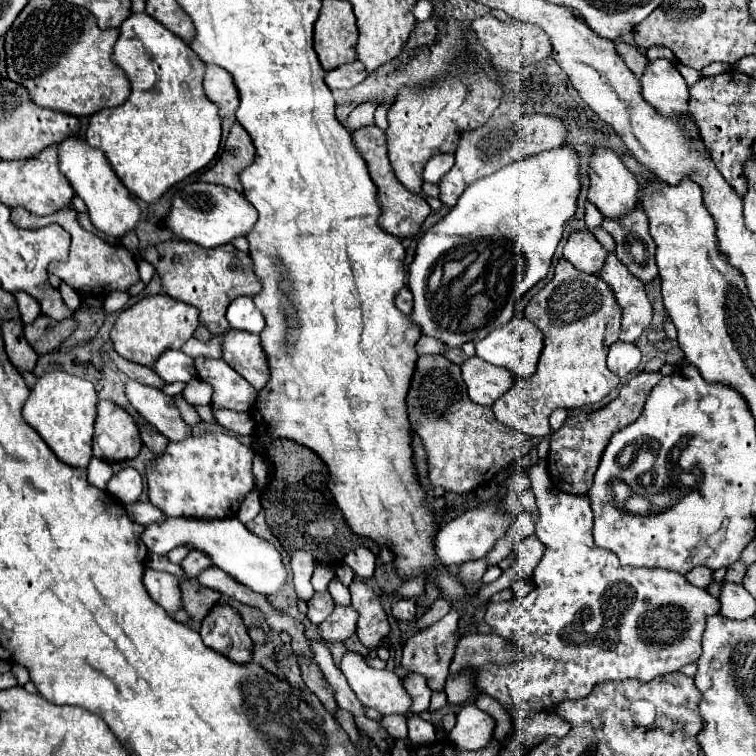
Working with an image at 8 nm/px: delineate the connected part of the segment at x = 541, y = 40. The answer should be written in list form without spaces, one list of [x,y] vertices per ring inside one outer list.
[[[484,15],[472,21],[472,29],[476,31],[480,43],[486,47],[486,51],[492,55],[492,63],[504,71],[504,73],[512,73],[518,71],[520,67],[526,65],[534,65],[542,59],[546,59],[552,51],[552,43],[548,39],[548,35],[544,33],[542,27],[534,25],[534,23],[522,23],[516,19],[510,21],[500,21],[494,15]]]

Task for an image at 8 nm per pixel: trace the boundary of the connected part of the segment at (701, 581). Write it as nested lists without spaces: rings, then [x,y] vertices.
[[[694,567],[690,573],[686,573],[686,579],[692,583],[692,585],[696,585],[696,587],[702,587],[702,589],[706,589],[714,579],[712,579],[712,569],[708,569],[708,567]]]

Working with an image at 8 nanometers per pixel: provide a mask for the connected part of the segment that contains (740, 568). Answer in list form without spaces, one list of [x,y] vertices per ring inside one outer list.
[[[736,561],[736,563],[732,563],[732,565],[728,567],[724,581],[728,581],[728,583],[742,583],[744,573],[746,573],[746,567],[744,567],[740,561]]]

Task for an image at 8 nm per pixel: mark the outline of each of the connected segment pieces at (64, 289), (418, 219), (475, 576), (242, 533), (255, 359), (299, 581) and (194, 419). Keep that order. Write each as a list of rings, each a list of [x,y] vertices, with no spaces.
[[[63,281],[59,286],[59,291],[61,293],[64,303],[70,310],[76,311],[80,308],[81,298],[77,291],[74,291],[72,287],[64,283]]]
[[[370,125],[370,127],[360,127],[352,133],[352,139],[354,139],[354,145],[358,147],[358,151],[362,153],[366,165],[368,165],[368,171],[370,171],[370,177],[374,181],[374,185],[378,187],[378,203],[382,207],[382,217],[380,217],[380,225],[384,231],[396,235],[396,237],[414,237],[418,235],[424,219],[432,213],[430,205],[424,201],[424,197],[408,191],[394,175],[392,171],[392,165],[388,161],[388,153],[386,153],[386,133],[376,127],[376,125]]]
[[[478,559],[476,563],[464,563],[464,565],[460,567],[458,579],[460,579],[464,585],[468,585],[468,583],[478,583],[478,581],[482,579],[482,575],[486,573],[486,569],[488,569],[488,565],[486,565],[484,559]]]
[[[172,517],[162,523],[146,525],[142,533],[142,541],[146,543],[148,551],[156,555],[166,555],[170,549],[178,545],[190,545],[192,549],[200,549],[212,557],[216,567],[226,571],[238,583],[262,595],[274,595],[282,591],[288,583],[288,571],[286,571],[286,565],[278,549],[270,541],[250,533],[238,519],[212,519],[212,521],[200,519],[196,521],[196,519]]]
[[[228,331],[224,337],[224,351],[222,359],[238,371],[256,391],[260,391],[268,377],[268,359],[260,345],[260,337],[246,333],[246,331]]]
[[[296,549],[292,553],[292,573],[294,573],[294,587],[296,587],[296,593],[300,599],[308,601],[314,591],[308,591],[310,587],[310,579],[312,579],[312,573],[314,573],[314,567],[316,567],[316,561],[314,557],[304,551],[304,549]]]
[[[176,395],[174,401],[176,401],[176,407],[178,407],[178,411],[180,411],[180,415],[182,415],[182,419],[184,419],[186,423],[194,423],[194,425],[196,425],[196,423],[200,421],[200,417],[194,413],[194,407],[188,405],[186,401],[182,401],[180,395]]]

